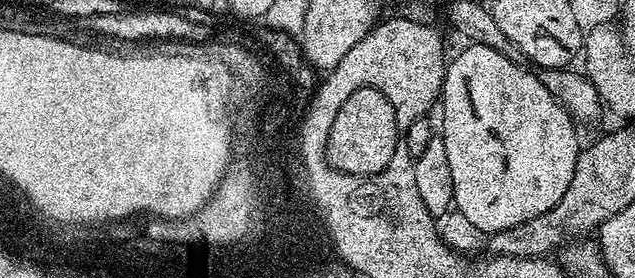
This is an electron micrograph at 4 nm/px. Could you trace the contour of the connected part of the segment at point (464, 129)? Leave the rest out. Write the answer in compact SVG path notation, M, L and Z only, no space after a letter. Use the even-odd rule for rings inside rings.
M470 43L467 46L467 49L455 61L453 58L446 67L446 78L442 84L442 96L440 98L440 109L442 105L440 134L448 153L449 168L452 171L453 208L464 215L468 219L468 223L473 223L474 226L482 228L489 235L504 231L508 227L516 227L520 223L528 223L528 219L536 219L536 215L544 215L544 211L556 207L556 203L560 203L564 191L568 191L568 183L572 183L572 171L576 171L576 159L580 152L580 144L578 145L578 133L574 130L576 128L574 118L546 90L537 72L531 71L529 73L528 70L521 69L521 64L518 61L508 59L503 53L487 45Z

